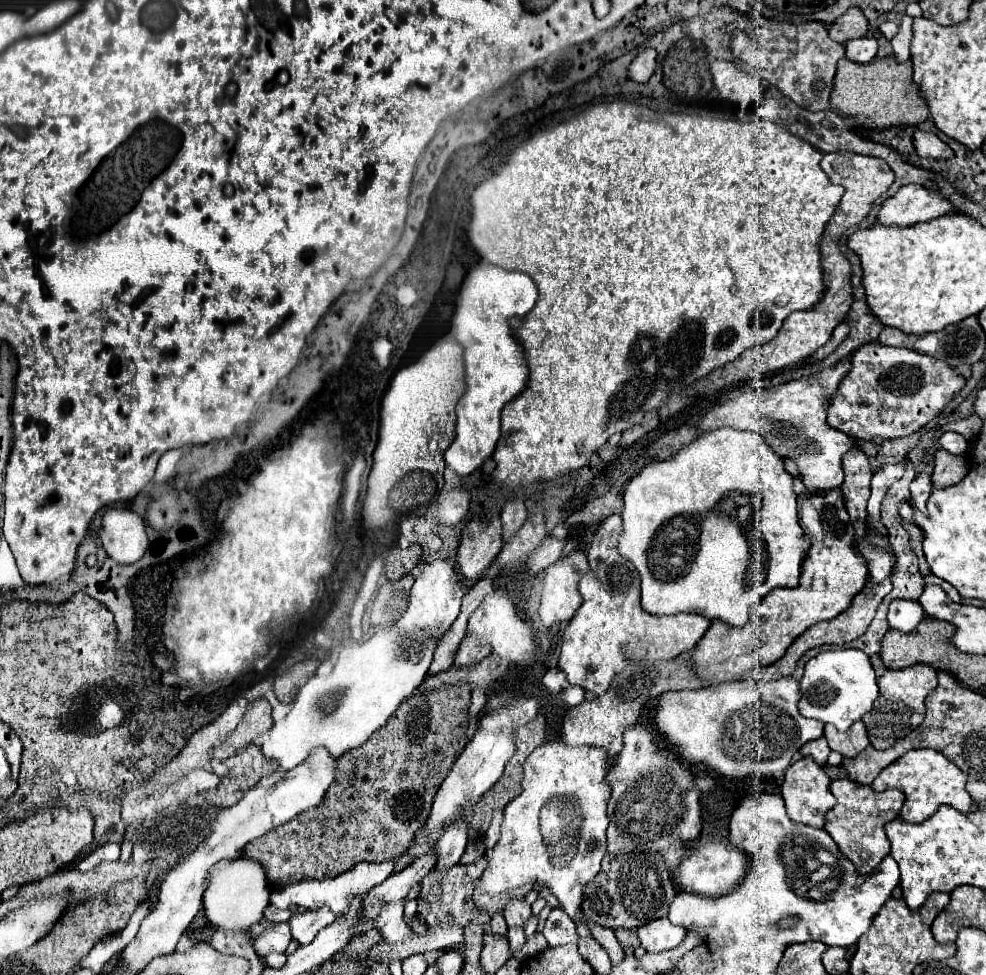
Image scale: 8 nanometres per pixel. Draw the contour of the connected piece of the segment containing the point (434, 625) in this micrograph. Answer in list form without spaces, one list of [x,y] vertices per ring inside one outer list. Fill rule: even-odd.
[[[447,559],[431,561],[423,567],[421,575],[415,579],[411,587],[411,595],[409,595],[409,607],[403,613],[403,617],[397,619],[395,627],[399,627],[399,631],[407,635],[419,633],[419,631],[425,631],[433,637],[443,635],[451,627],[451,623],[457,619],[463,595],[465,595],[465,589],[463,589],[461,577],[455,571],[455,565],[449,563]]]

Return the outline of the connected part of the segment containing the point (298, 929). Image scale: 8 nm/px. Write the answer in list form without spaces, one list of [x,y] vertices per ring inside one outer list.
[[[303,911],[303,913],[295,913],[289,919],[289,927],[291,927],[291,935],[299,945],[309,945],[315,935],[331,925],[337,919],[335,913],[331,911]]]

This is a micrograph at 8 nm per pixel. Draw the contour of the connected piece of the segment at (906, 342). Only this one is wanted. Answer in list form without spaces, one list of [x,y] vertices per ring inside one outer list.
[[[885,327],[879,335],[879,343],[881,345],[891,345],[891,347],[907,347],[913,349],[917,341],[917,335],[905,335],[903,331],[895,329],[895,327]]]

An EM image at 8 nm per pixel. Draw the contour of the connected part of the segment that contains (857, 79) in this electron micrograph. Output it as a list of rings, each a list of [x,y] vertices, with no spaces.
[[[895,55],[883,59],[875,57],[865,65],[843,57],[835,75],[831,109],[839,111],[855,125],[869,129],[885,129],[889,125],[917,125],[929,117],[929,105],[923,99],[919,85],[913,83],[911,59],[899,63]]]

